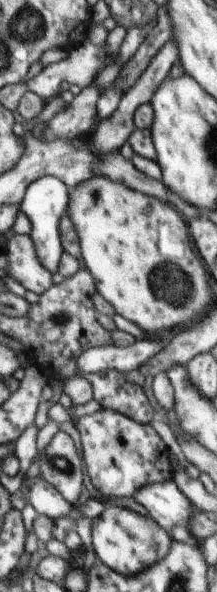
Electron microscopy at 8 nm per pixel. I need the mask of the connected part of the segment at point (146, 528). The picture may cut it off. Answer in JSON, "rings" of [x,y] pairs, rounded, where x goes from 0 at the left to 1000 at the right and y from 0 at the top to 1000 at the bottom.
{"rings":[[[484,853],[479,863],[424,877],[419,905],[429,931],[447,944],[544,970],[641,970],[659,959],[724,953],[779,936],[783,899],[770,899],[682,872],[650,872],[613,861]]]}

